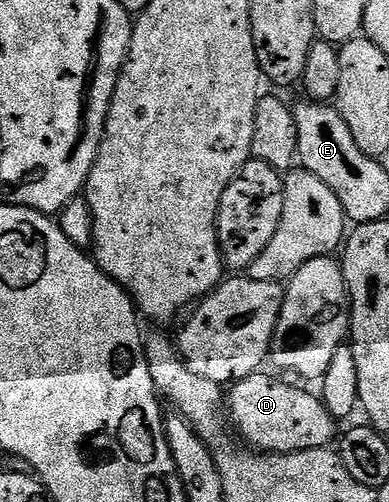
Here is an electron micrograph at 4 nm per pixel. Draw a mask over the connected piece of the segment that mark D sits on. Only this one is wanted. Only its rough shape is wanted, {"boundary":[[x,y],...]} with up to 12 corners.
{"boundary":[[263,371],[230,386],[225,413],[261,453],[328,448],[322,396]]}

